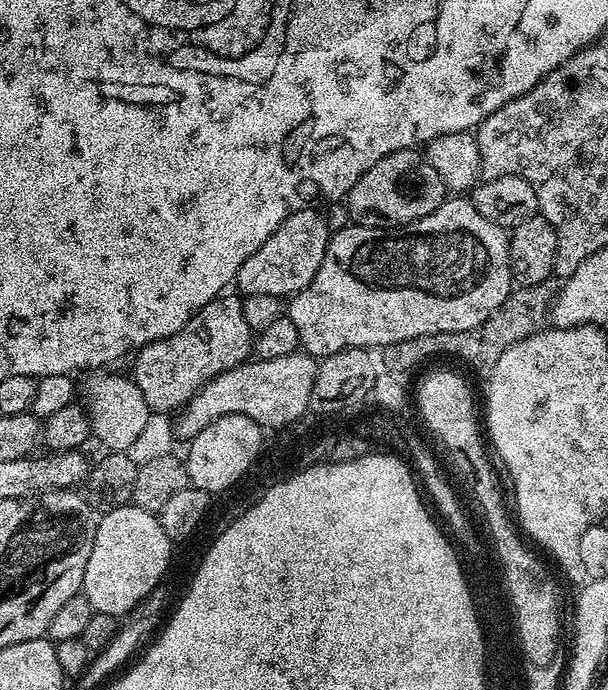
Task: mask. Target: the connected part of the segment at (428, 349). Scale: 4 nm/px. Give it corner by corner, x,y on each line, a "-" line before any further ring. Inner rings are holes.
552,282
536,284
532,288
517,287
509,296
508,301
496,311
489,320
474,330
451,332
450,334
430,334
422,338
410,338
406,342
394,342
379,353
378,360
383,371
388,374
403,374
411,368
419,366
423,360
431,356
453,356
464,364
469,364
476,372
491,372
494,362
514,346
514,342
522,342
522,338
530,338
545,327
548,309
558,291
-
384,363
384,364
383,364

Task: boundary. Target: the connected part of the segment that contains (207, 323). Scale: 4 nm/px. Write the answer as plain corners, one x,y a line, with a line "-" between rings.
221,294
202,306
178,334
150,342
135,353
136,365
130,369
130,375
152,412
179,412
206,382
253,355
254,333
246,322
241,297
228,295

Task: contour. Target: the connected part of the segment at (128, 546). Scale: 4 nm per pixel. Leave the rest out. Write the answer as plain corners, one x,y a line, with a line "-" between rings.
131,502
109,507
107,511
105,516
99,517
96,526
94,550
90,550
90,562
86,562
82,594
90,602
93,612
124,618
132,611
132,608
138,606
156,587
162,584
163,576
168,572
168,563
172,560
174,542
168,537
166,530
162,530
160,517
155,512
142,510

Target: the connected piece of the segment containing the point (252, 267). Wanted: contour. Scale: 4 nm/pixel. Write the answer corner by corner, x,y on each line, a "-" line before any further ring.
305,206
302,210
291,212
286,222
282,222
282,226
278,226
278,230
274,230
274,234
270,234
270,238
266,238
266,242
262,242
262,246
258,246
258,250
254,250
254,254
250,254
246,262
242,262
234,284
235,287
241,288
239,291
244,296
270,294
281,298
291,298
306,286
310,286
310,282
314,282
314,274
318,274
318,266
322,266
322,258
326,254
330,233
325,217
319,211
316,213
312,208
315,207

